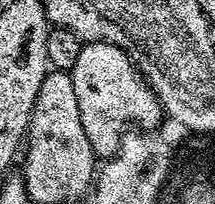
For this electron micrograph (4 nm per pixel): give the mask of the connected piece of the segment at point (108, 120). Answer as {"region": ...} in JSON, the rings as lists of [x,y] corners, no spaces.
{"region":[[[87,42],[68,73],[76,88],[76,104],[80,104],[84,136],[88,136],[88,144],[92,144],[99,159],[113,158],[128,128],[154,128],[158,121],[163,121],[162,103],[140,73],[135,59],[123,47],[113,42]]]}

